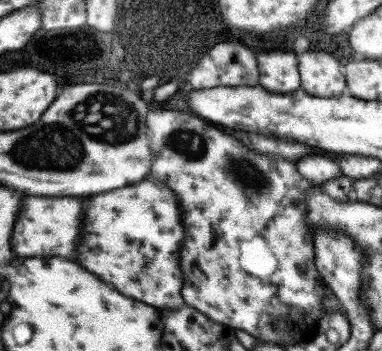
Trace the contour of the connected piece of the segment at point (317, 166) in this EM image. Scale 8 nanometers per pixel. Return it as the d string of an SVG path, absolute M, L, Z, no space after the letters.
M325 153L305 155L295 162L295 165L301 177L313 186L341 176L337 162L332 157L325 158Z

